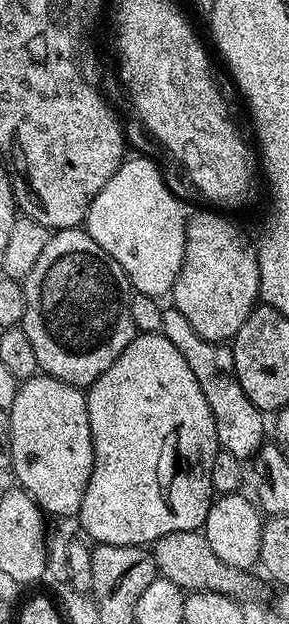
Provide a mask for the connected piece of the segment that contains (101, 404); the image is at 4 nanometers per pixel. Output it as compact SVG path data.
M142 332L134 335L133 341L126 346L123 354L119 354L119 358L115 358L115 362L111 362L111 366L107 366L104 374L95 383L89 385L85 401L91 422L93 469L91 470L91 478L87 482L87 490L83 494L81 508L76 514L76 519L81 520L82 530L86 532L84 535L94 545L152 546L157 543L159 538L163 538L167 534L175 534L179 530L198 531L204 525L209 513L211 497L214 495L211 486L211 462L213 455L219 450L219 445L211 406L207 406L207 398L203 398L203 390L199 390L199 382L195 382L195 374L191 374L183 354L179 354L179 350L175 350L175 346L171 346L171 342L167 342L167 338L160 332Z

